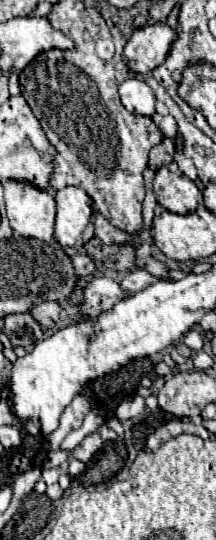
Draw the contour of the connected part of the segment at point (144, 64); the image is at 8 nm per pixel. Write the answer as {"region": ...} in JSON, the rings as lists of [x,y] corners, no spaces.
{"region":[[[150,24],[132,32],[122,60],[136,74],[148,74],[156,66],[160,66],[172,42],[176,40],[176,32],[166,24]]]}

